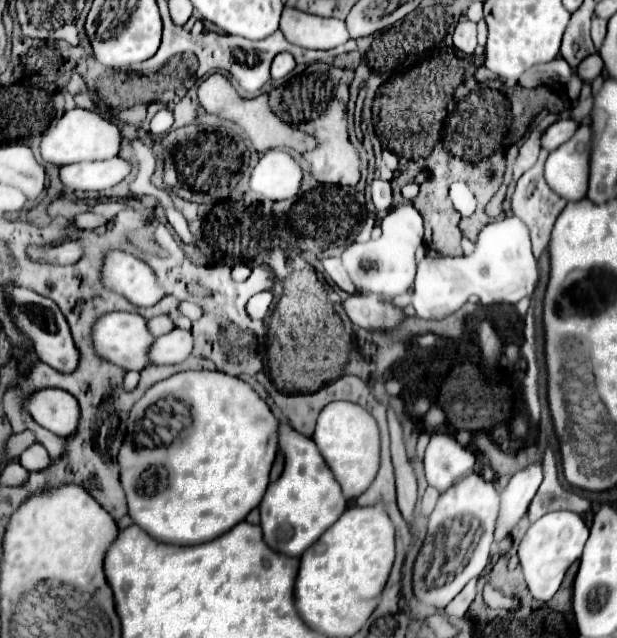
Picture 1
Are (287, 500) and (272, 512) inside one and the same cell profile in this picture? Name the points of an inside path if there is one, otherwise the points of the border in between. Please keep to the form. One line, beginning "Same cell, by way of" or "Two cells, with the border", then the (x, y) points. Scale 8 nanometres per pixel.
Same cell, by way of (282, 509)

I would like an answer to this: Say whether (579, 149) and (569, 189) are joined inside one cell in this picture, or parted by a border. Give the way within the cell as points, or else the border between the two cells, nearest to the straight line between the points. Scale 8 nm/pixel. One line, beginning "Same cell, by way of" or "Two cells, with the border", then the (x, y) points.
Same cell, by way of (577, 170)

